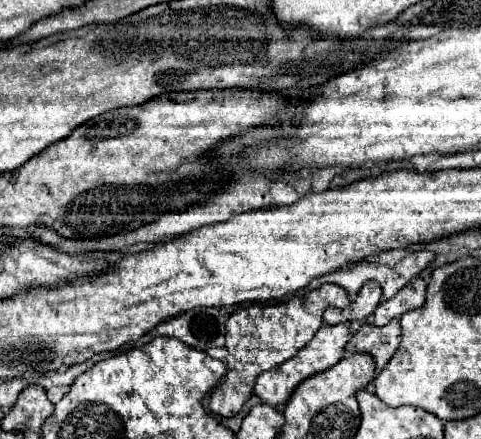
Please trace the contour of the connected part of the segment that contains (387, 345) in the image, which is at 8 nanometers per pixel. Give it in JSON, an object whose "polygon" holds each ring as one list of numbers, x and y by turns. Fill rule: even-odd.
{"polygon":[[392,319,388,325,384,327,376,327,376,325,362,325,348,341,346,351,348,353,370,353,376,361,376,369,380,371,390,357,396,353,398,345,402,341,400,335,400,323,398,319]]}

